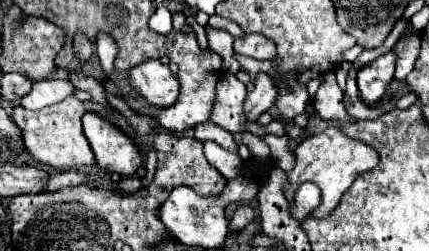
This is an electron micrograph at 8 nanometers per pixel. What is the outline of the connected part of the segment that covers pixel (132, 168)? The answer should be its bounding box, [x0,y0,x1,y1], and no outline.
[82,113,142,177]

